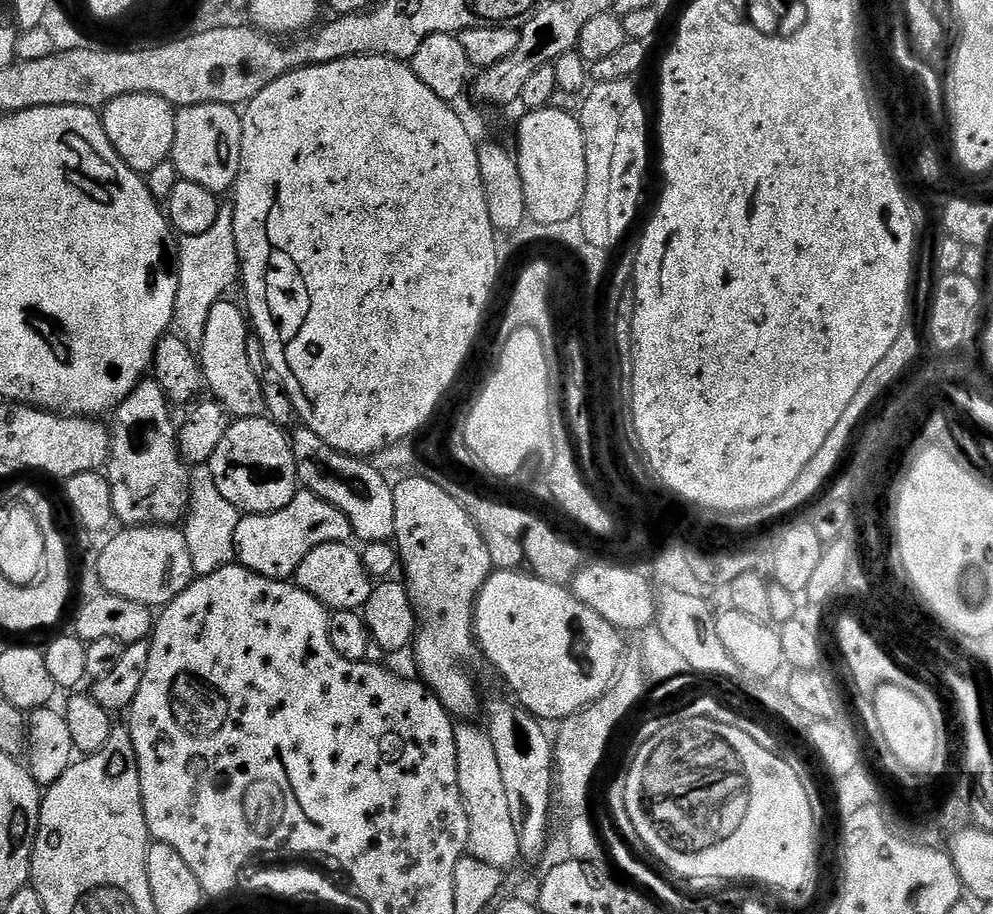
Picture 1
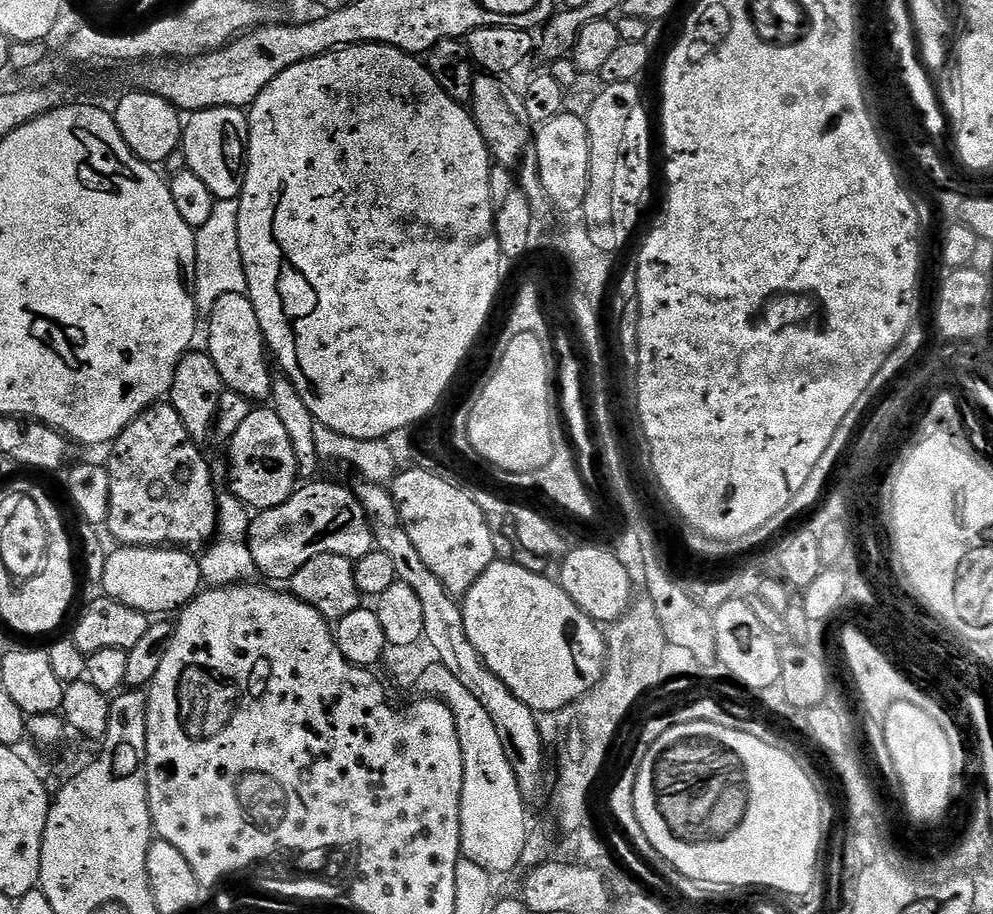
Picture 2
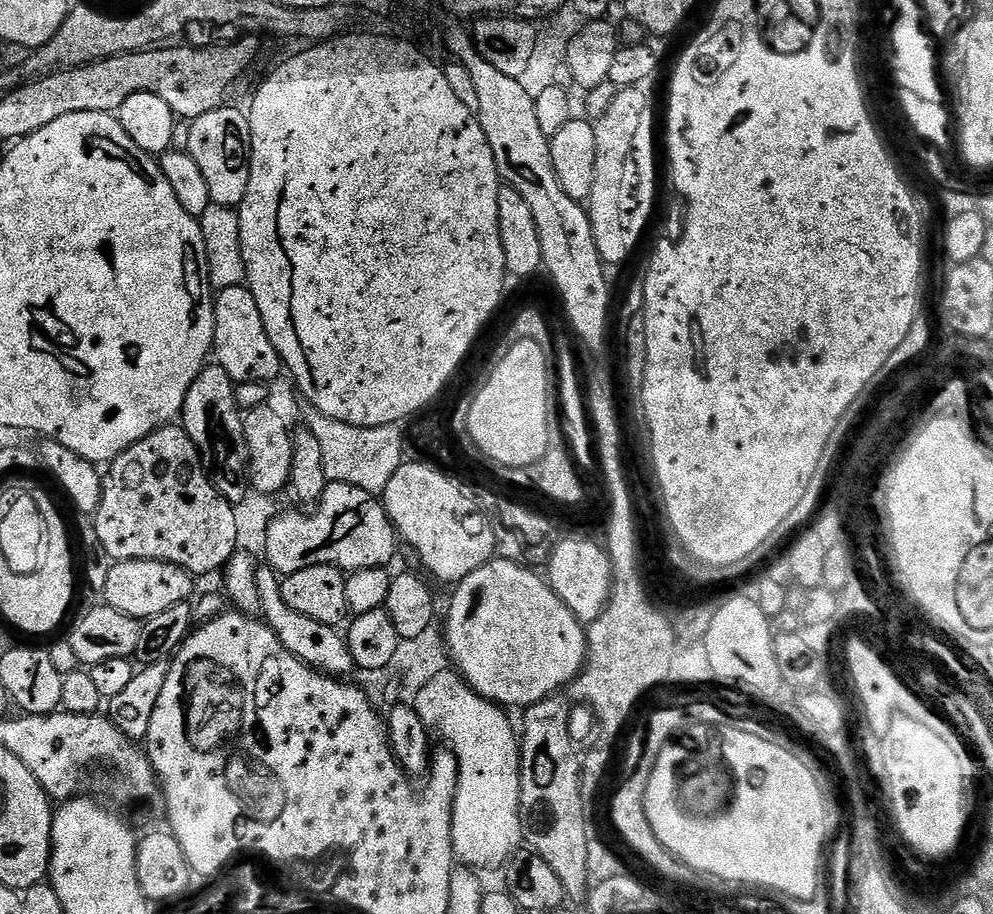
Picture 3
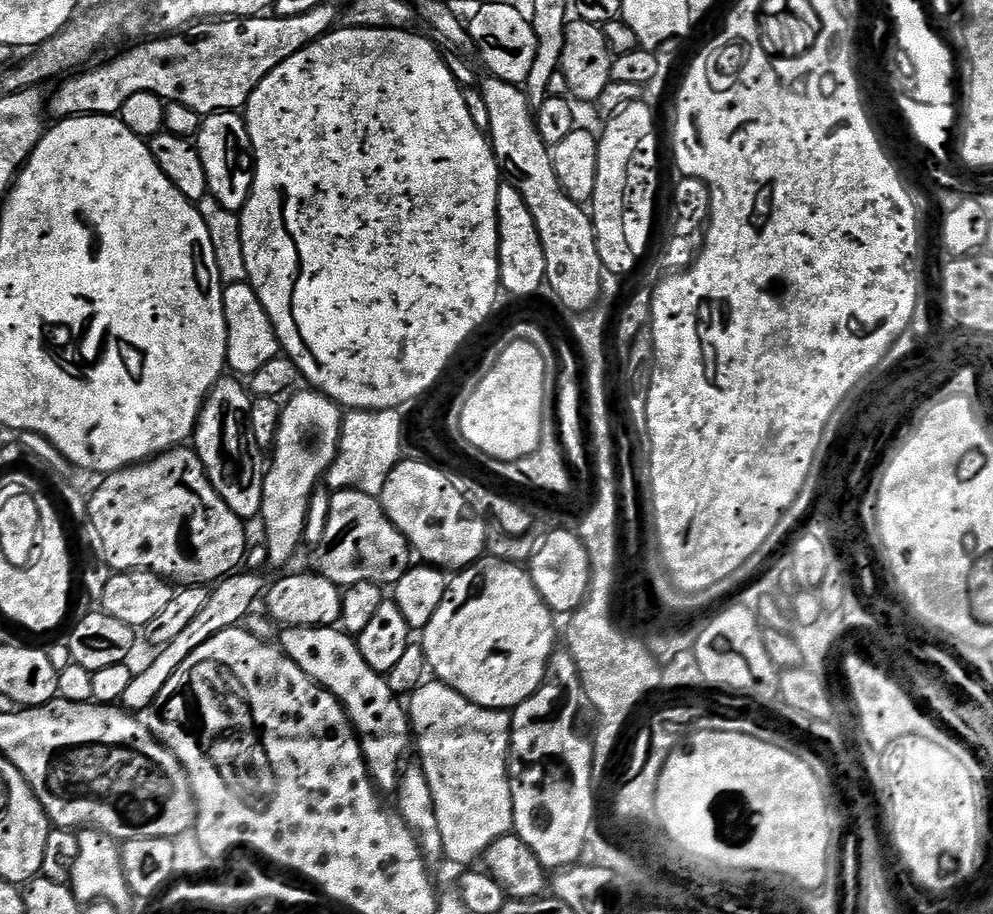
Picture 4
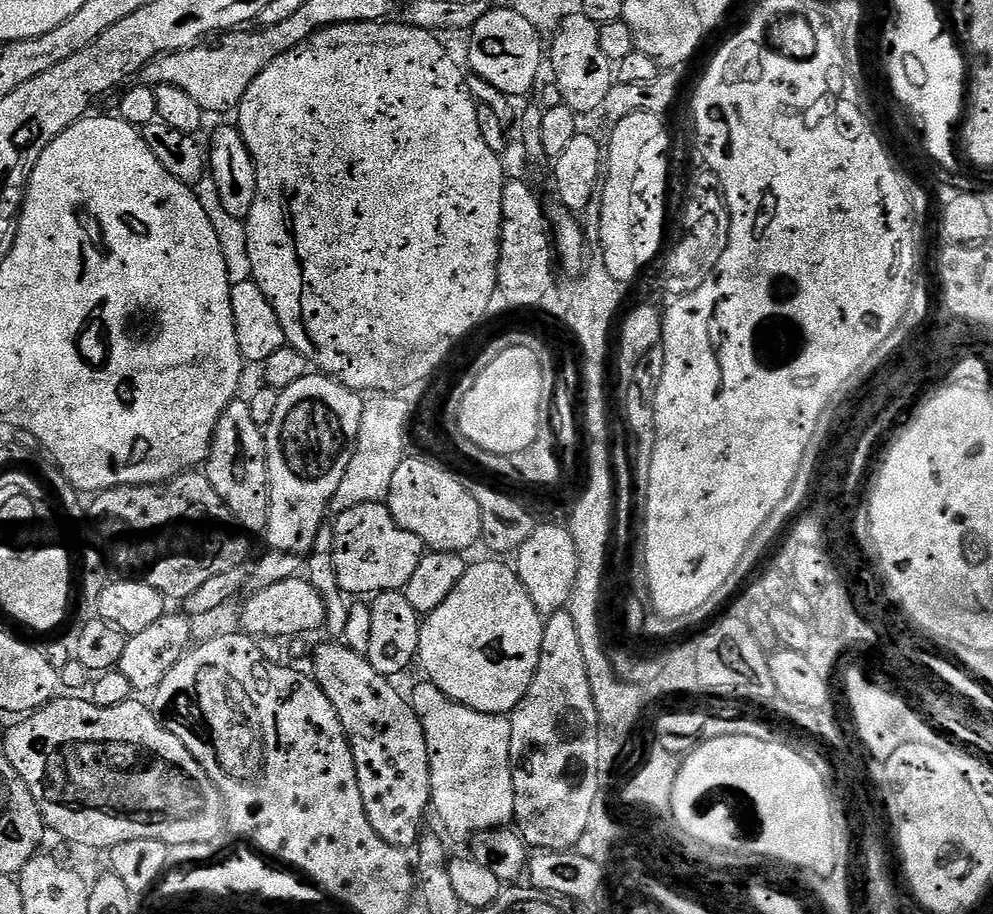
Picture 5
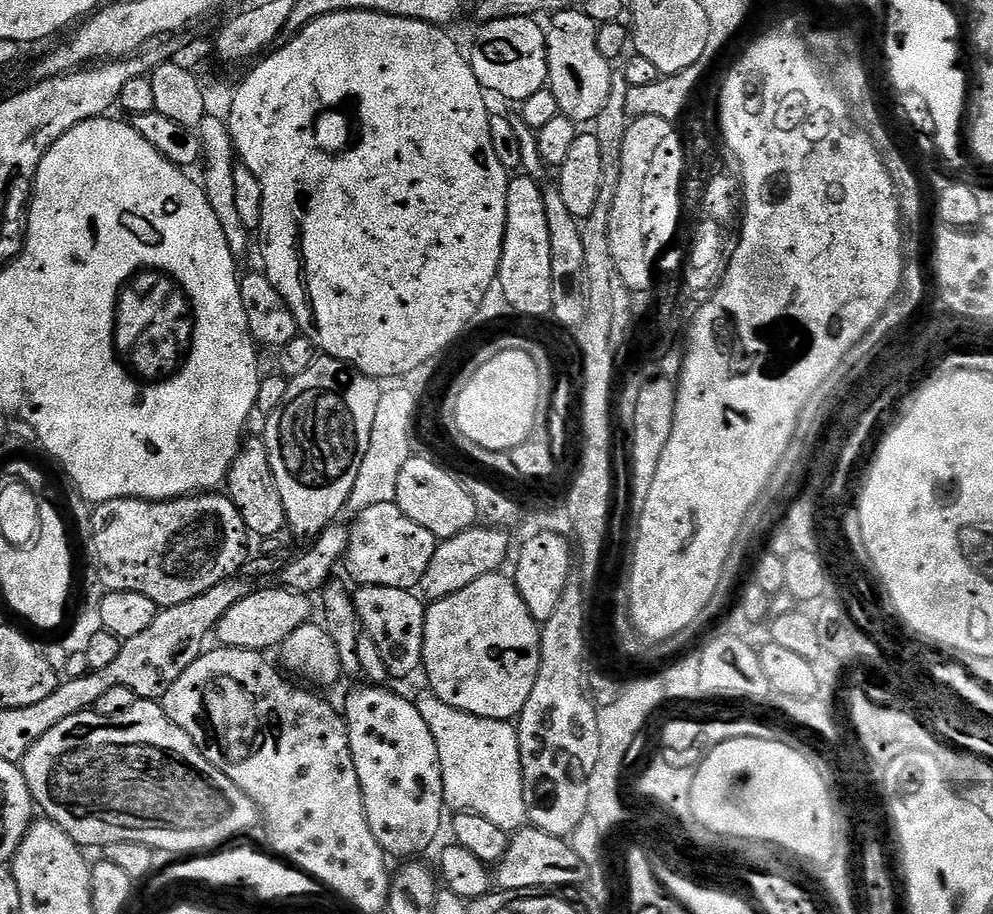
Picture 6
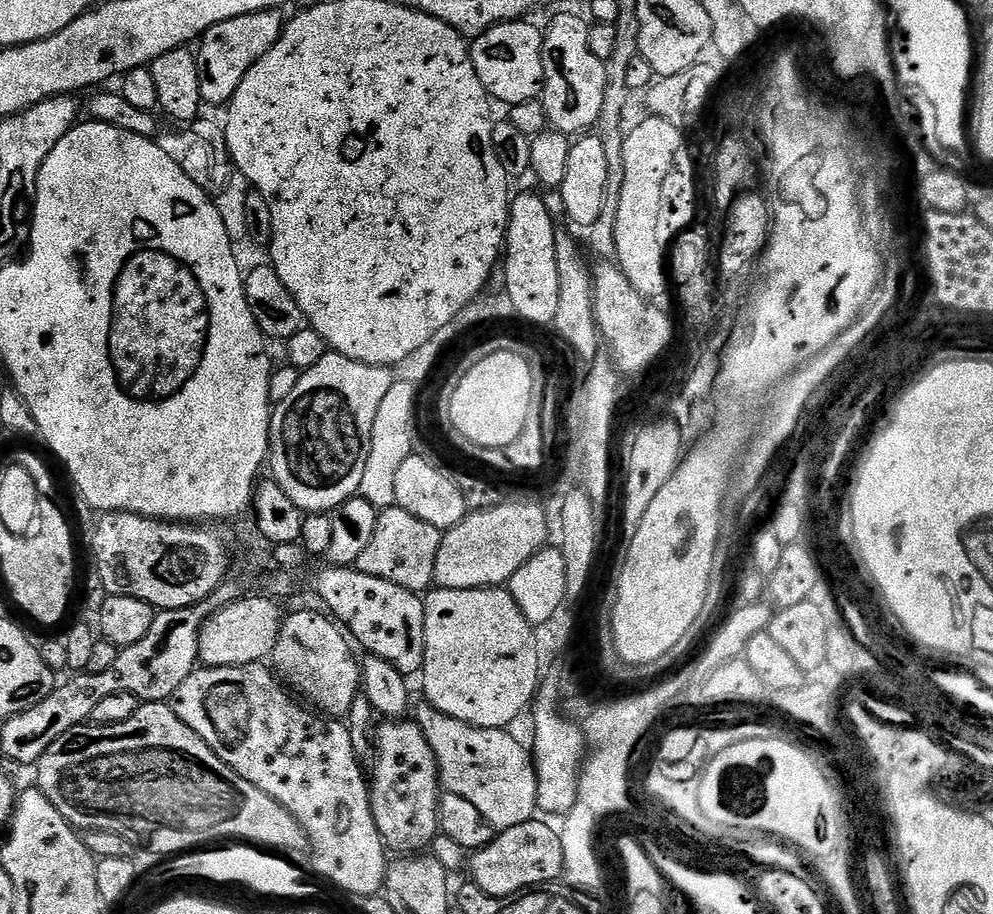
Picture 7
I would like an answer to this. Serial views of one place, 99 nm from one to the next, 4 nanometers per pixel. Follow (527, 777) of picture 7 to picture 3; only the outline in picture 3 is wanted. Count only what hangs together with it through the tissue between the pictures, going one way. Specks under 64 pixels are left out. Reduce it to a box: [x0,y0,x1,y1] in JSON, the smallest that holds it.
[414,670,525,870]

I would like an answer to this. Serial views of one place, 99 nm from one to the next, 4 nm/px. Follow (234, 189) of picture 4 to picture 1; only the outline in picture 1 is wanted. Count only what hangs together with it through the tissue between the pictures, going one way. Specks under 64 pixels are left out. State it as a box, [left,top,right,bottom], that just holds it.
[170,104,244,194]

